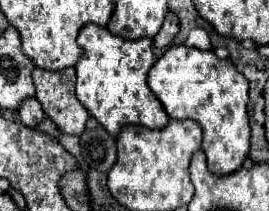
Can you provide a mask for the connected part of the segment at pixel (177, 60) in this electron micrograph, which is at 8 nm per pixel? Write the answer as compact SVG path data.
M185 44L171 46L149 70L147 84L171 120L191 118L203 128L203 152L207 154L211 174L225 176L241 168L249 154L249 84L229 58L219 58L213 50L197 50Z

